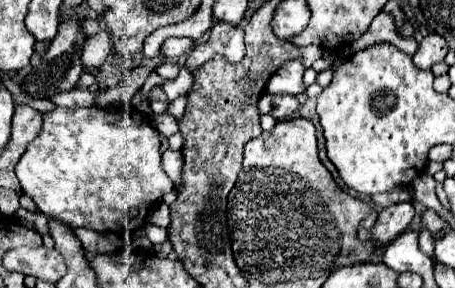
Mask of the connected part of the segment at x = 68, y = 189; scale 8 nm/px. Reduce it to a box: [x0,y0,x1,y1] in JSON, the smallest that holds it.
[16,107,174,233]

